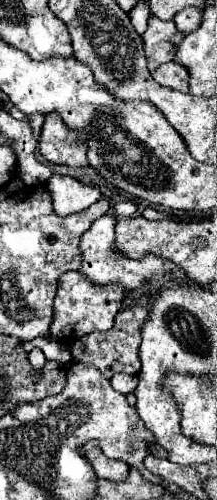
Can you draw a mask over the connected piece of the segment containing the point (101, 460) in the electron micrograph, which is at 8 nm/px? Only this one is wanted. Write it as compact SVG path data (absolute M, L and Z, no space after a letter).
M89 440L83 448L83 454L89 458L89 462L93 464L93 470L99 478L105 478L105 480L113 480L113 482L121 482L127 478L127 472L129 472L129 466L121 460L113 460L113 458L107 458L99 444L95 440Z

